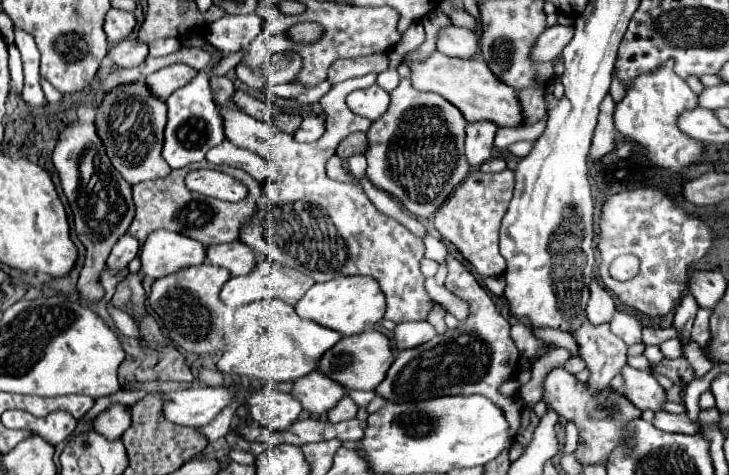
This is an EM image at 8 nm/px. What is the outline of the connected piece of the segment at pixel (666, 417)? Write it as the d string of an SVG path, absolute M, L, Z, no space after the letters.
M660 410L654 416L652 422L656 428L664 430L664 432L674 432L680 434L700 434L700 426L696 422L692 422L686 414L668 414L664 410Z

